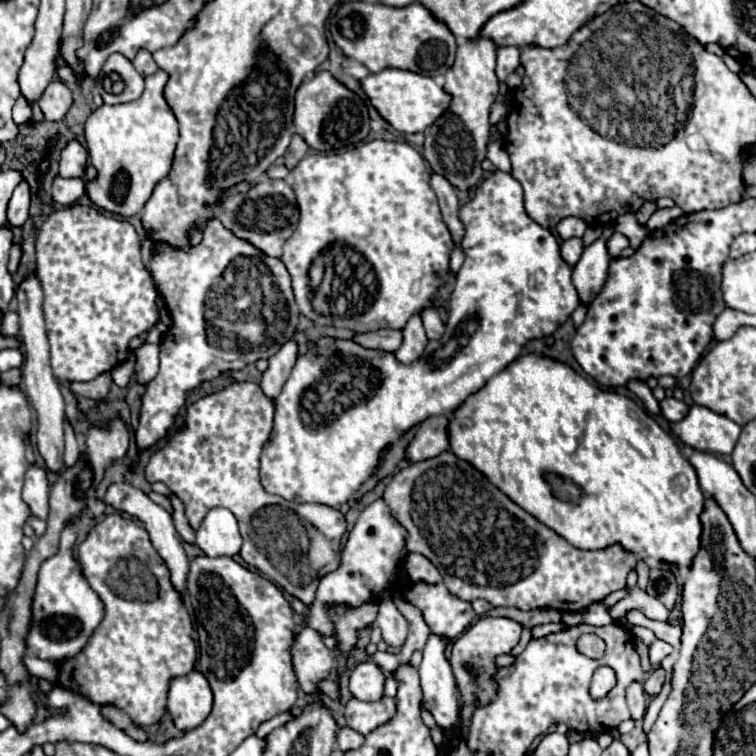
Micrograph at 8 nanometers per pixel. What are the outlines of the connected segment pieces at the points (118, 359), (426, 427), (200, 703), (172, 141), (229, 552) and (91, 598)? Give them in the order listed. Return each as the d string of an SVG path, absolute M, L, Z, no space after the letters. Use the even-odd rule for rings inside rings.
M66 206L56 210L42 226L36 242L36 276L44 288L44 316L50 340L50 364L58 380L88 382L110 372L130 356L130 340L158 322L156 288L142 264L140 240L132 224L104 216L92 206Z
M432 416L420 424L412 442L406 446L404 456L408 462L420 462L434 458L444 450L448 450L448 418Z
M194 670L174 678L168 692L168 714L178 730L188 732L200 726L212 710L212 690L202 672Z
M158 70L146 78L146 88L136 102L100 106L90 114L84 126L90 162L96 168L96 180L86 180L88 198L112 214L130 218L140 214L156 184L172 166L174 148L178 142L178 122L164 100L164 84L168 74Z
M212 508L196 532L196 546L210 558L236 556L242 546L242 536L234 514L226 508Z
M74 523L64 528L60 541L60 550L48 560L44 560L40 568L36 596L32 604L34 620L28 634L28 654L52 662L64 662L64 658L76 656L88 644L88 638L94 634L96 626L104 618L104 604L100 596L90 588L88 580L84 578L74 558L73 548L76 543Z

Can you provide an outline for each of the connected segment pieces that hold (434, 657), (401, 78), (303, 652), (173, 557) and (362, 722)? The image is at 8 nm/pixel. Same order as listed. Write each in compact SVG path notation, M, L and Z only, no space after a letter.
M430 634L418 674L422 684L424 708L434 716L440 728L454 728L460 714L460 706L452 668L444 656L446 644L448 640Z
M384 68L382 72L368 74L360 80L362 90L370 98L378 114L398 132L424 132L450 104L450 94L446 94L430 76L420 76L410 70Z
M304 628L292 644L292 662L294 672L298 676L300 688L306 694L318 694L318 684L330 676L336 668L332 652L324 646L318 632L312 628Z
M112 484L108 486L108 492L106 492L106 504L112 506L114 510L118 512L126 512L130 514L132 518L138 518L140 522L144 522L144 528L148 530L150 534L150 540L152 540L152 546L156 548L156 552L160 554L160 558L166 562L168 570L170 570L170 580L172 580L172 586L176 592L180 592L180 596L184 594L184 588L186 588L186 578L188 578L188 558L184 554L184 546L182 546L182 538L178 536L176 528L174 528L174 520L172 516L158 504L154 504L142 490L130 486L130 484Z
M388 696L376 702L360 702L352 698L344 708L346 724L358 730L360 734L370 734L372 730L376 730L376 726L388 722L392 714L396 714L396 698L388 698Z

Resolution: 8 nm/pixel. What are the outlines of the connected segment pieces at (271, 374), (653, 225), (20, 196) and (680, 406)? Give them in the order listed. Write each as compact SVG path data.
M288 340L280 350L278 354L274 354L270 360L268 360L268 368L266 372L262 374L262 382L260 382L260 388L262 392L276 400L278 398L278 392L282 390L284 382L288 380L288 374L292 372L292 366L296 362L296 352L298 352L298 346L294 340Z
M674 206L674 208L664 208L664 210L656 210L656 212L650 216L650 220L646 222L646 226L648 226L648 230L658 230L658 228L666 226L670 220L680 218L682 214L684 214L684 212L682 212L678 206Z
M22 182L16 186L8 202L8 226L22 226L28 220L28 208L30 208L30 186Z
M664 398L660 404L660 412L668 422L680 422L688 414L688 406L676 398Z

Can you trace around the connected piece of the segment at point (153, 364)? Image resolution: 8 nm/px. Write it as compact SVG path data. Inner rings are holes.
M144 342L134 350L136 356L136 380L138 384L148 384L158 373L158 344Z

